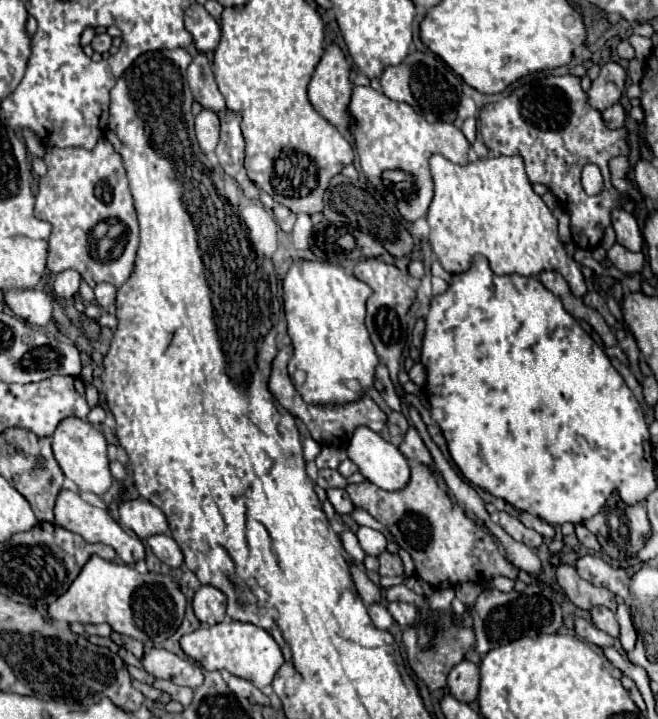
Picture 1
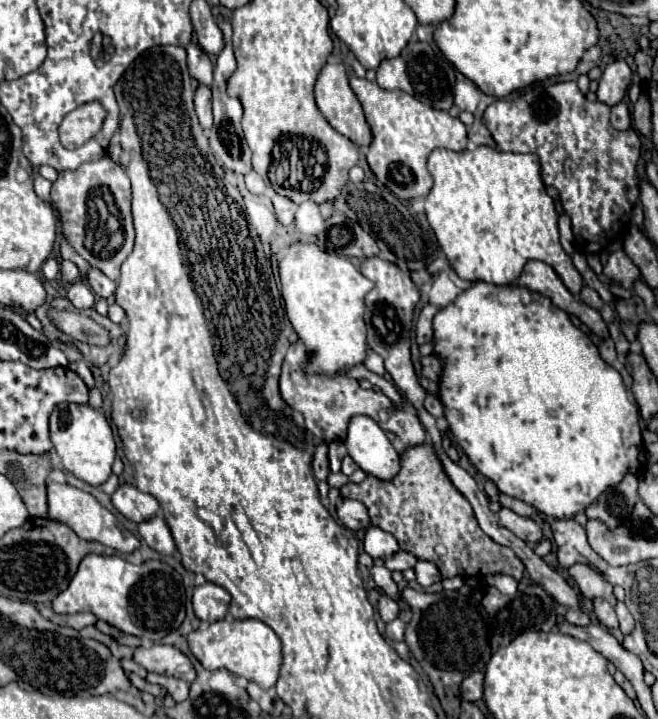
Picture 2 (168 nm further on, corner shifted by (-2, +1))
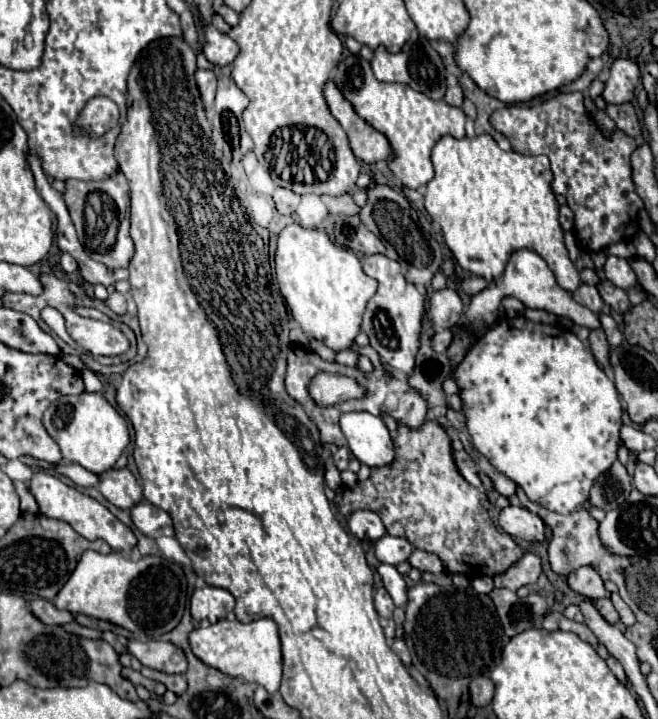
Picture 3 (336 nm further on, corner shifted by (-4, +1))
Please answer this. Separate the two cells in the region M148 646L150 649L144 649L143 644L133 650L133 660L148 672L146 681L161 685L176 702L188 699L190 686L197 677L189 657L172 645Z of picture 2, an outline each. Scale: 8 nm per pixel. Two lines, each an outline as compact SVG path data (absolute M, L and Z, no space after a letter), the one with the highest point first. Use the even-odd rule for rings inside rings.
M150 643L150 649L144 649L145 645L138 646L133 650L133 660L141 665L147 672L168 675L187 681L192 684L197 677L197 671L192 666L189 657L184 653L168 644Z
M148 672L144 678L148 683L161 685L176 702L188 699L191 684L188 684L187 681L154 672Z

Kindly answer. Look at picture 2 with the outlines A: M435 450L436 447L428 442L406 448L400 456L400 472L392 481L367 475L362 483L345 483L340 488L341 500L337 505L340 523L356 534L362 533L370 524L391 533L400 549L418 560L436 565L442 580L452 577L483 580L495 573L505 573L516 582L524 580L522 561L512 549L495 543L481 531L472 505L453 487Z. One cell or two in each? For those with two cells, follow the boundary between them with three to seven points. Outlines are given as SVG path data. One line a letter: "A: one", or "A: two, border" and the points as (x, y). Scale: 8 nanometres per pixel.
A: two, border (341, 498), (349, 497), (358, 500), (365, 507), (371, 523)

